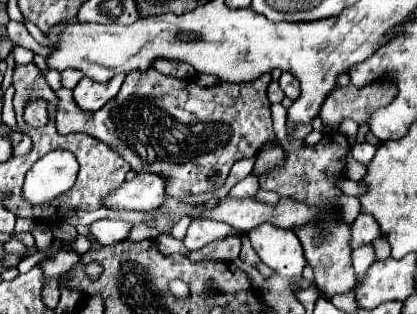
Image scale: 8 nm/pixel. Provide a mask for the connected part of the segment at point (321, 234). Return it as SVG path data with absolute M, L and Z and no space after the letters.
M328 214L322 224L308 224L308 226L302 226L300 230L296 230L296 236L300 238L300 242L304 246L304 256L314 270L316 286L318 286L322 298L332 298L336 294L350 292L354 288L356 276L350 276L352 250L348 246L348 242L350 242L350 226L348 224L342 224L342 222L338 222L338 216Z

